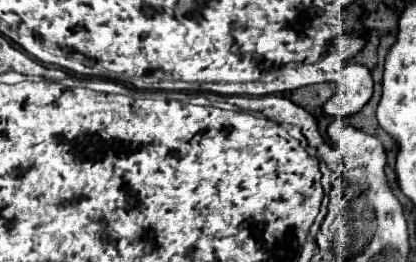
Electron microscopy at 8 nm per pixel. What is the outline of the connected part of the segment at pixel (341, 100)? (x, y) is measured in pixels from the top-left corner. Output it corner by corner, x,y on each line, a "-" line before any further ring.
345,64
343,74
347,74
347,86
341,82
339,88
335,88
335,94
331,100
323,106
325,114
347,118
355,112
359,112
373,94
373,80
371,72
361,64

